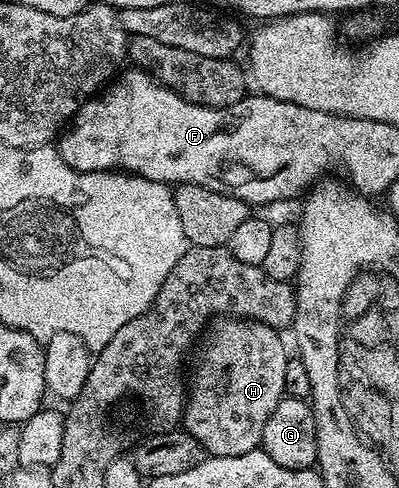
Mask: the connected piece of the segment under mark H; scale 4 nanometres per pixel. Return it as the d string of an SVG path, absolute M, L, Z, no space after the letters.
M231 315L217 320L207 330L203 338L204 346L203 341L199 346L201 349L200 358L196 361L196 374L192 377L192 385L190 381L186 404L182 410L183 428L201 444L205 454L229 457L246 455L261 448L260 440L266 427L266 419L274 415L274 407L278 407L278 403L286 396L286 363L290 359L290 353L284 350L284 341L280 337L283 336L266 323Z

